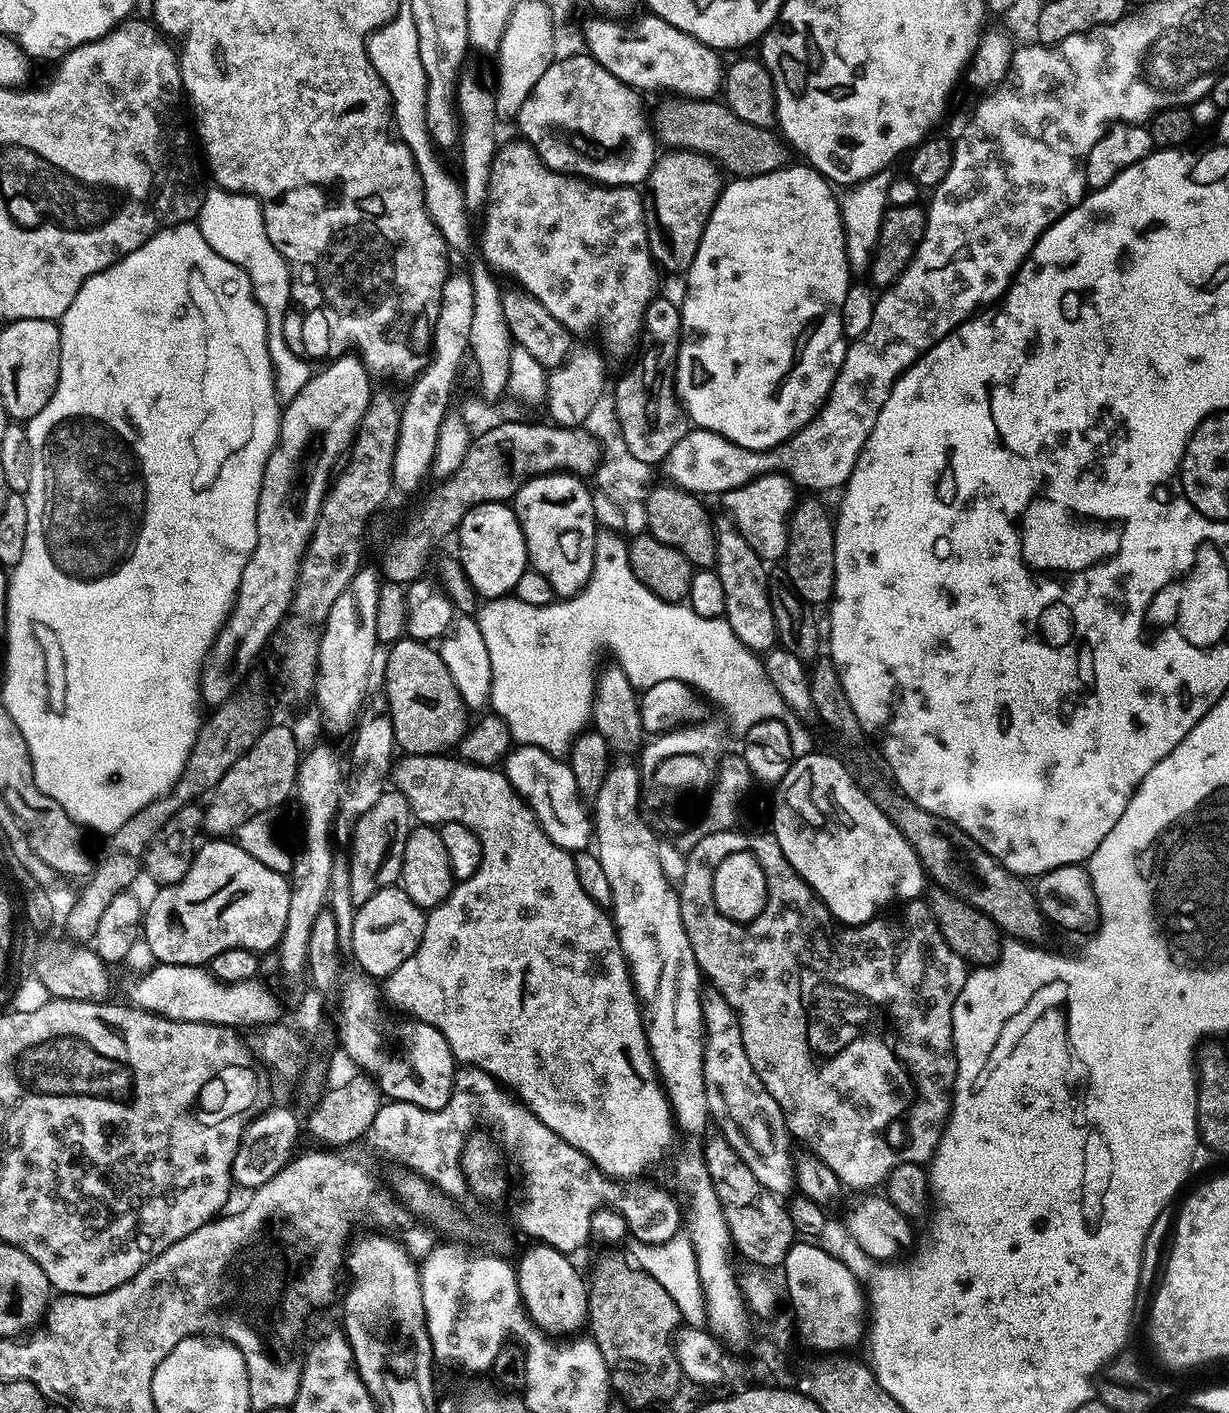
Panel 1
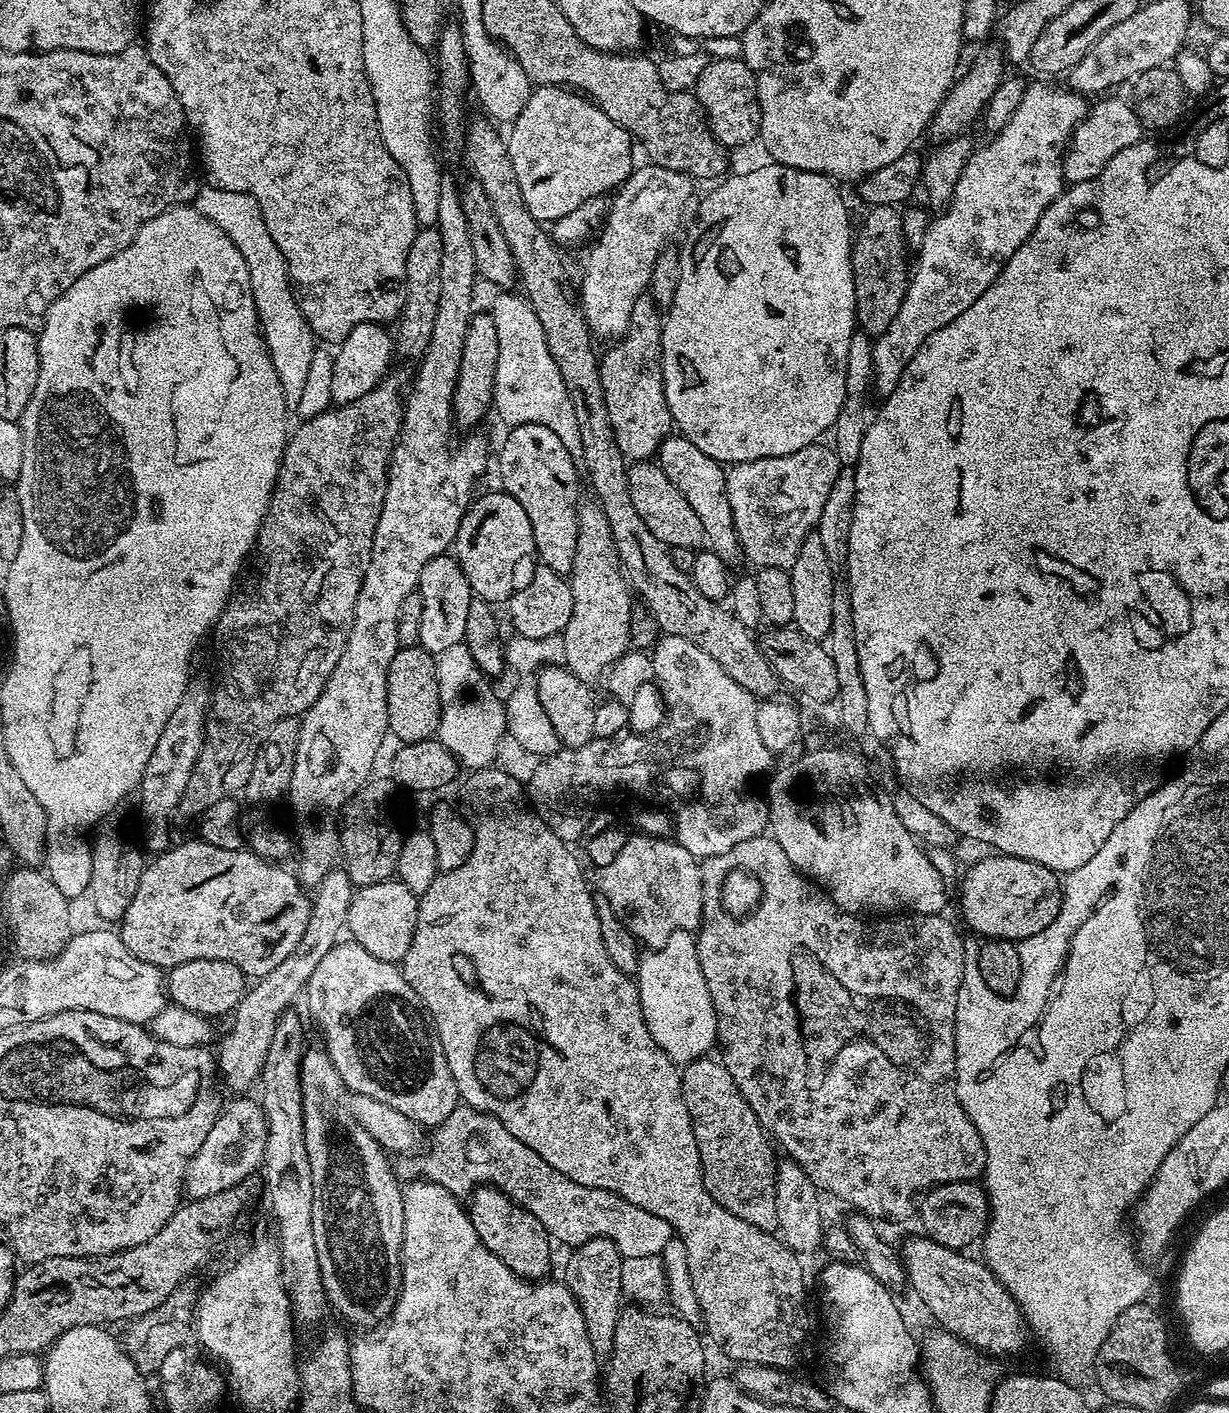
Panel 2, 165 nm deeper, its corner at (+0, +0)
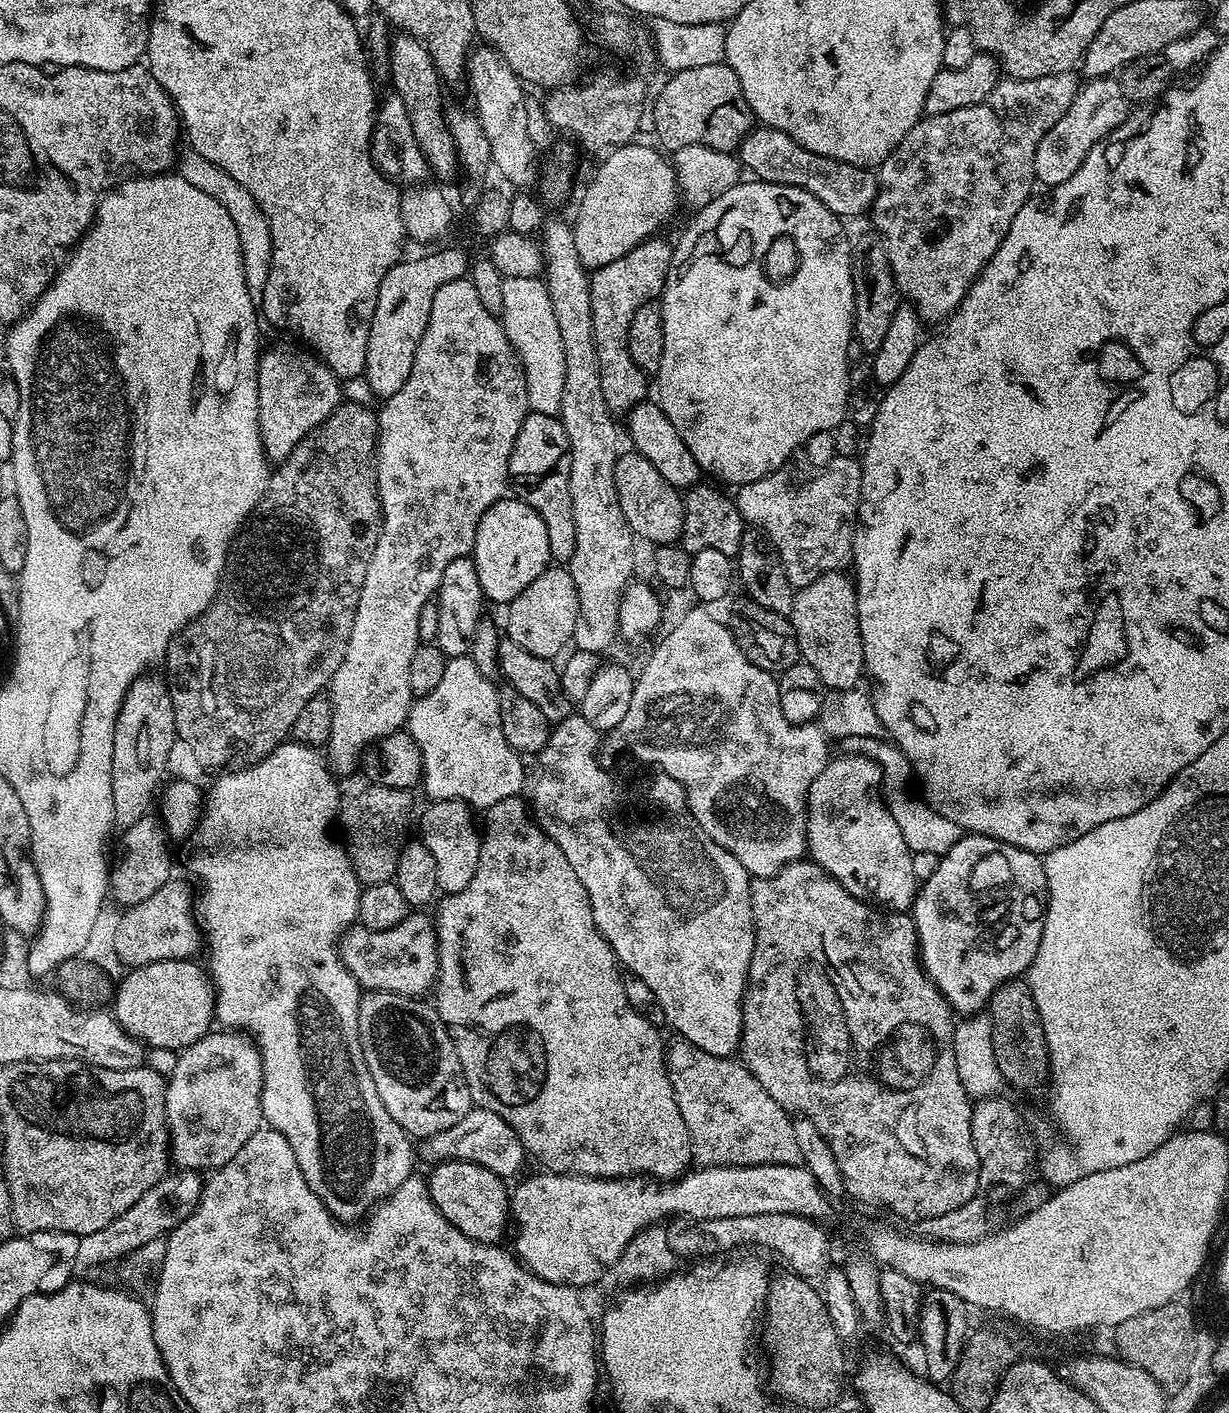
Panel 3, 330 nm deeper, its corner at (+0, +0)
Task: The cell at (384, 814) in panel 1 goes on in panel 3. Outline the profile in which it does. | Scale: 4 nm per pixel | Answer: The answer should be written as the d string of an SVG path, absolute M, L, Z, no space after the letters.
M368 784L361 792L345 799L338 813L339 827L344 827L343 843L348 850L354 874L361 885L386 884L395 877L398 858L408 836L408 823L412 820L412 795L406 788L391 788L381 784Z

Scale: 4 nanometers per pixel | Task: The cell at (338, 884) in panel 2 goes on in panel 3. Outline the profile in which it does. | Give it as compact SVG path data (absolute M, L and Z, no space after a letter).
M239 1030L209 1031L198 1042L183 1049L176 1057L176 1065L167 1077L164 1094L165 1124L168 1125L170 1160L177 1169L204 1174L220 1168L265 1123L262 1110L264 1071L260 1050L253 1037Z

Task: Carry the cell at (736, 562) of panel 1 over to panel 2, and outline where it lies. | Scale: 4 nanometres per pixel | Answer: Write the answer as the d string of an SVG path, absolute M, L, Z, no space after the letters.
M673 434L662 442L658 453L660 469L682 490L686 502L690 502L694 514L702 521L702 530L707 547L722 562L729 566L735 566L744 560L744 551L738 538L738 530L734 526L734 510L730 510L730 498L726 494L726 468L720 461L710 458L710 454L702 454L694 442L690 442L685 436Z

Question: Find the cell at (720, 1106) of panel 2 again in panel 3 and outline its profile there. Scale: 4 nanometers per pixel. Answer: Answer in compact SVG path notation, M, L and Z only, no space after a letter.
M673 1039L667 1045L664 1061L668 1067L668 1081L674 1090L674 1098L678 1102L678 1110L682 1114L682 1122L686 1122L686 1130L692 1143L692 1158L697 1165L706 1168L745 1168L759 1164L800 1164L802 1157L798 1150L798 1138L794 1138L793 1117L750 1074L743 1063L732 1058L706 1054L689 1040Z

